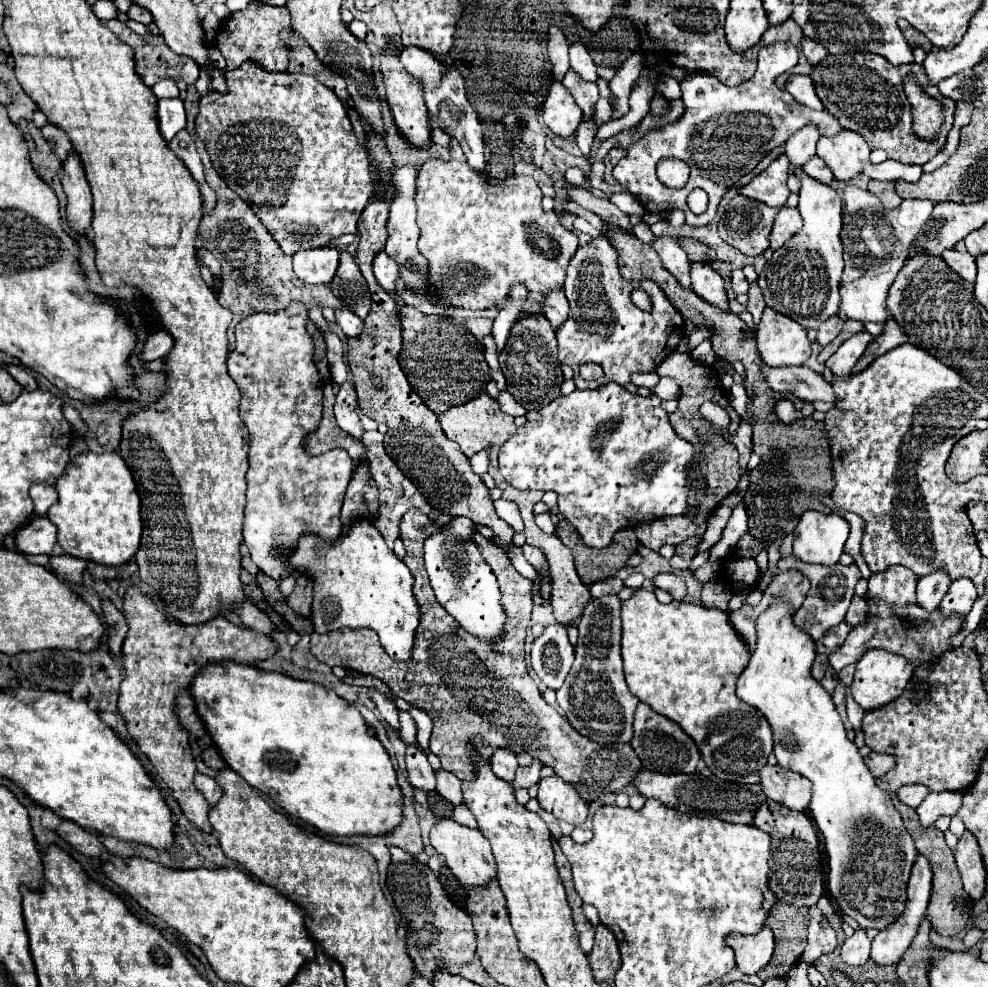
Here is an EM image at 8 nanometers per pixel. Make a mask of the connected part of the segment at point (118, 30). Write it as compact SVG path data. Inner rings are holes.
M117 20L109 22L109 28L115 28L115 34L135 50L137 74L147 86L153 86L161 78L181 78L187 84L195 84L197 64L191 58L173 54L173 50L161 42L161 36L139 36Z

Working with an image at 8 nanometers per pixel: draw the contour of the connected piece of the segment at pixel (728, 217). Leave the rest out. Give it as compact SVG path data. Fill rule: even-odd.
M737 194L719 218L719 236L747 256L763 254L769 248L777 212L777 208Z

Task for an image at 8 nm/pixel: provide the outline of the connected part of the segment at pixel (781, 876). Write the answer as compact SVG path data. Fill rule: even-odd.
M767 800L755 814L757 828L771 836L771 890L783 902L789 902L797 908L815 906L825 892L823 870L821 870L821 850L817 828L805 812L789 810L773 800Z

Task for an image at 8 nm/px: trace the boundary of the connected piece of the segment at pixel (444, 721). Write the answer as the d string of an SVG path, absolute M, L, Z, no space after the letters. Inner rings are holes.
M413 508L401 520L401 540L407 550L403 562L415 578L413 592L421 606L421 624L417 628L413 658L409 662L393 662L385 654L377 634L369 628L339 628L329 634L313 632L311 654L331 668L343 666L377 676L393 690L393 694L423 710L433 720L431 752L437 754L445 770L453 772L459 780L471 780L475 776L473 766L469 764L471 740L477 744L477 750L485 760L489 760L491 754L501 746L511 748L513 752L529 750L533 758L539 758L545 766L555 768L557 776L575 784L585 802L593 802L609 792L623 790L627 784L631 784L643 770L643 764L635 750L629 744L601 746L577 734L569 720L565 720L546 704L537 684L527 672L525 634L527 624L531 622L533 582L523 578L513 568L511 560L505 556L505 552L497 548L493 540L481 534L473 538L499 580L503 594L501 604L507 612L505 642L501 642L499 646L479 642L463 628L459 628L459 624L449 614L445 614L445 610L435 600L429 576L423 566L423 540L433 532L439 532L439 528L433 528L431 520L421 510ZM419 528L425 528L425 532L421 532Z

